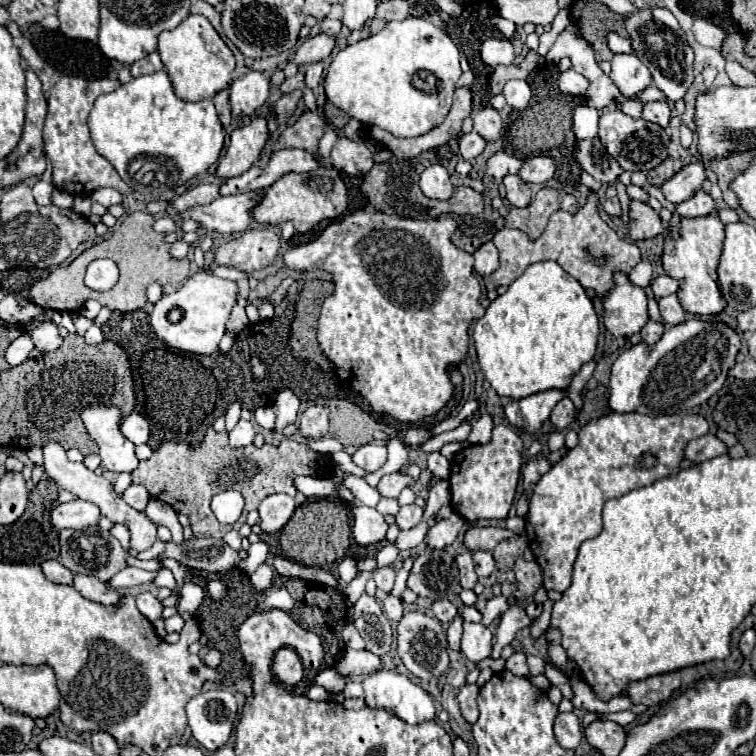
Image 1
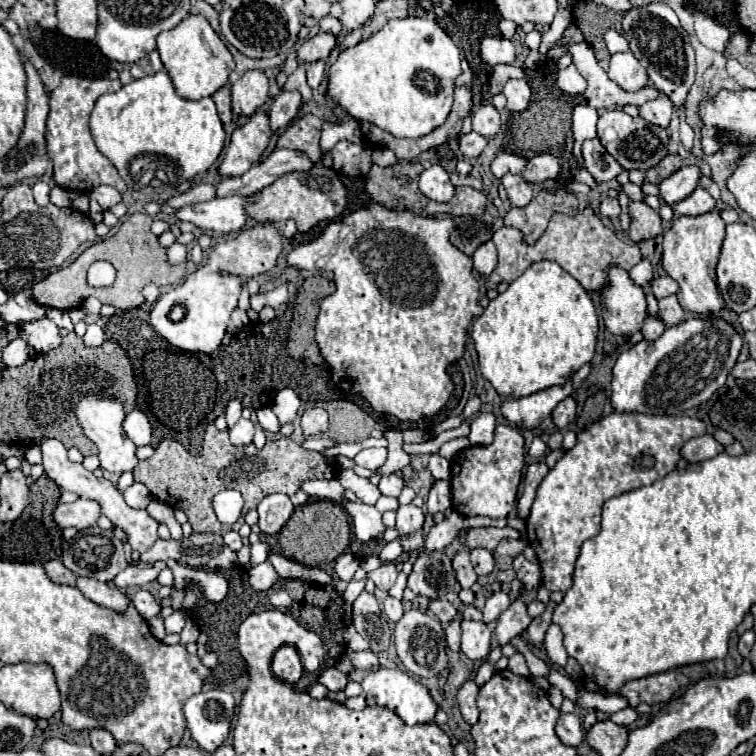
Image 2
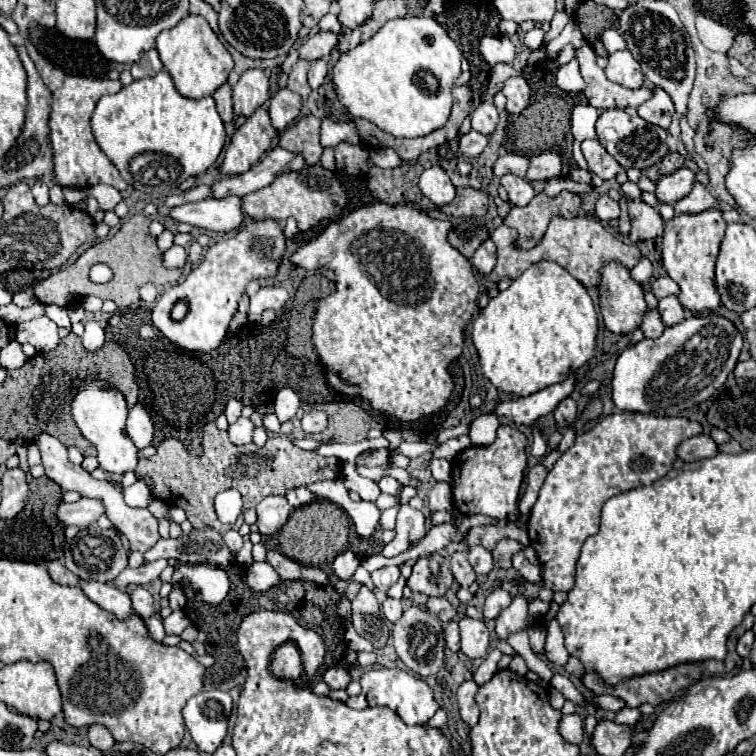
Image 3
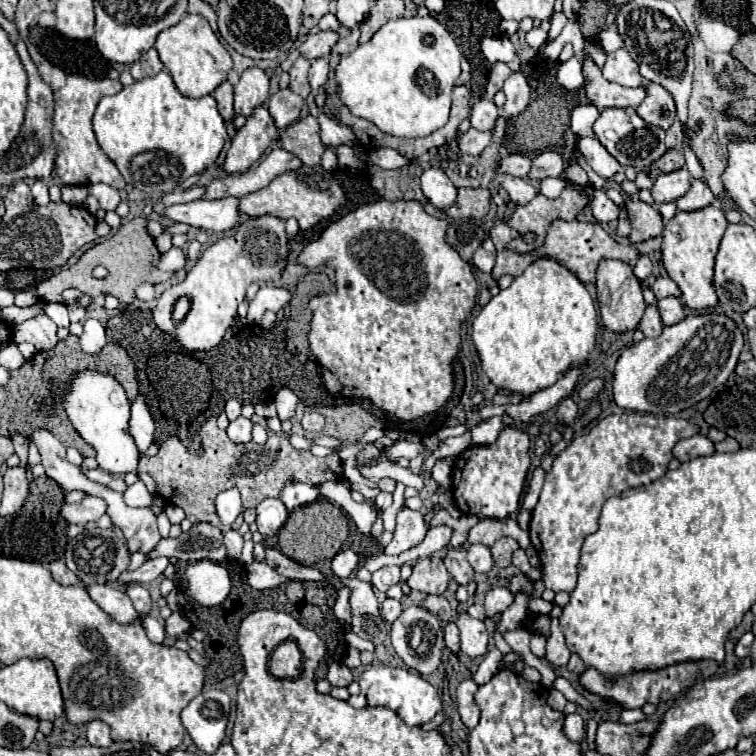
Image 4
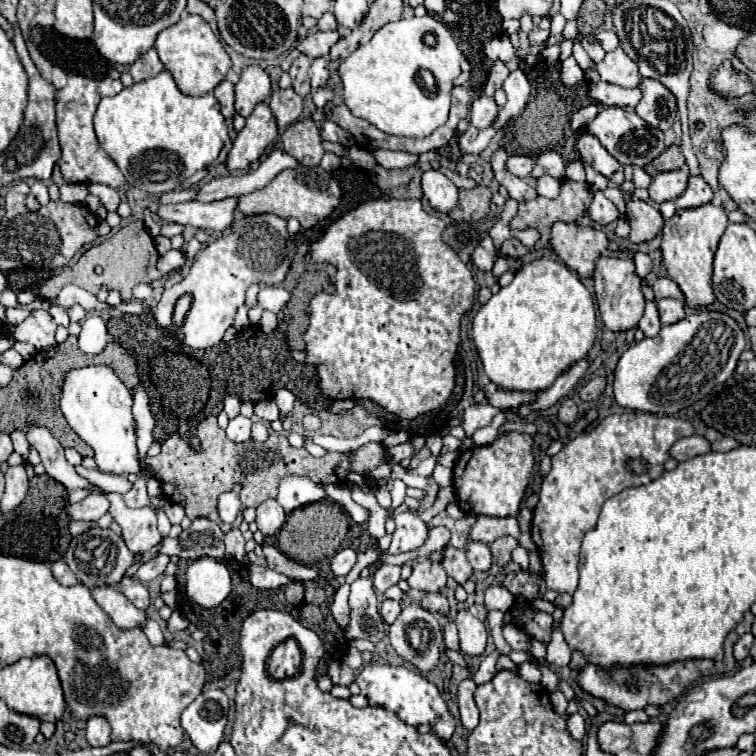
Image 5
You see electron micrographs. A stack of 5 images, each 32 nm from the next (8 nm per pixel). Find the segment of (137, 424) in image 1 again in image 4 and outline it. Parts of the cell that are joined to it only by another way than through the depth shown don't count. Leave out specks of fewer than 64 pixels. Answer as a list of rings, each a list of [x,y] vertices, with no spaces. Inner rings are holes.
[[[138,396],[136,402],[132,404],[128,426],[138,450],[144,452],[152,444],[152,434],[154,434],[154,420],[144,404],[144,396]]]

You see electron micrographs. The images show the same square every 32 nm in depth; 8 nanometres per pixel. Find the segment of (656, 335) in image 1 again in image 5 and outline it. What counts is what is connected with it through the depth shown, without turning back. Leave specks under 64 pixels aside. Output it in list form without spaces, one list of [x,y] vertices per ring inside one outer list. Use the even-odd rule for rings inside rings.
[[[648,302],[644,316],[638,324],[638,328],[644,332],[644,336],[656,336],[662,330],[662,322],[658,318],[658,310],[656,310],[656,302]]]

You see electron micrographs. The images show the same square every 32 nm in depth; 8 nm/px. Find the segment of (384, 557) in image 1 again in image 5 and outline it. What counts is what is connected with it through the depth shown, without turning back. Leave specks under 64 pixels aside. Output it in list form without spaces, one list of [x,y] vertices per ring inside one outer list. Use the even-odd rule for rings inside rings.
[[[400,512],[394,520],[396,520],[396,530],[392,534],[392,542],[390,542],[390,548],[386,550],[386,554],[408,552],[408,550],[414,550],[420,544],[424,544],[426,536],[428,536],[428,526],[420,520],[418,514]]]

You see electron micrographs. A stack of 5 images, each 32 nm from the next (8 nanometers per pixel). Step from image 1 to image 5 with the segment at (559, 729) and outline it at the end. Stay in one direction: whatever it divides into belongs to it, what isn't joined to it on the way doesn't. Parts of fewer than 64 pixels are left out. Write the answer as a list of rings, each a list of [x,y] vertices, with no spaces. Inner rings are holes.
[[[576,712],[572,716],[568,716],[566,720],[566,728],[568,728],[568,734],[574,738],[574,740],[582,740],[586,736],[586,724],[584,724],[584,718]]]

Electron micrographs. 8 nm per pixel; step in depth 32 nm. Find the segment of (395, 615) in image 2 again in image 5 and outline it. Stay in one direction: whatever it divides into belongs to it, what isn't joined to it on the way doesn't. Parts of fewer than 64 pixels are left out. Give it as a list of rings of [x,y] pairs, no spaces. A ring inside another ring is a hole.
[[[384,600],[384,602],[380,604],[380,614],[382,614],[384,622],[388,622],[388,624],[392,624],[392,622],[398,618],[400,612],[402,612],[402,606],[400,606],[400,602],[396,602],[396,600]]]

